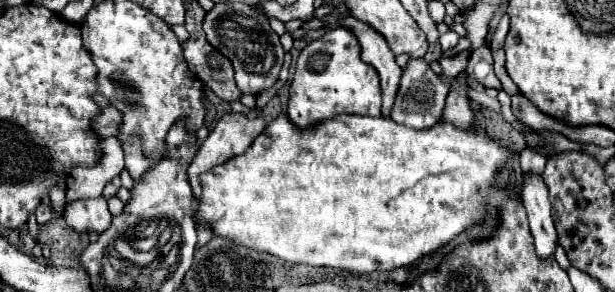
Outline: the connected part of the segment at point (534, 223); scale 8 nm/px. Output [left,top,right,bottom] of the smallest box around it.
[521,173,557,257]

